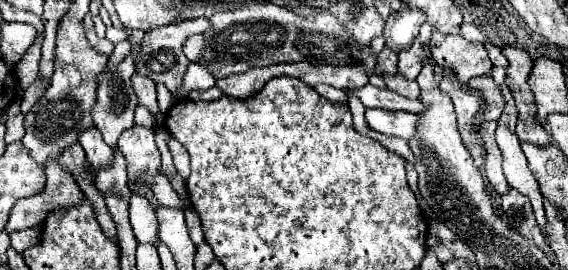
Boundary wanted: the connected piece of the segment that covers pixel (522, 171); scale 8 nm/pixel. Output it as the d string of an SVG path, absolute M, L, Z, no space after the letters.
M507 84L503 86L503 90L505 90L505 112L501 114L501 120L499 120L499 126L495 132L497 144L503 154L503 172L507 176L509 186L519 190L521 194L525 194L531 200L537 224L539 224L543 236L547 236L547 218L545 218L545 206L543 206L539 182L535 180L533 172L527 168L527 160L521 150L521 142L517 140L517 134L515 134L515 124L517 124L515 100L513 100L513 94Z

